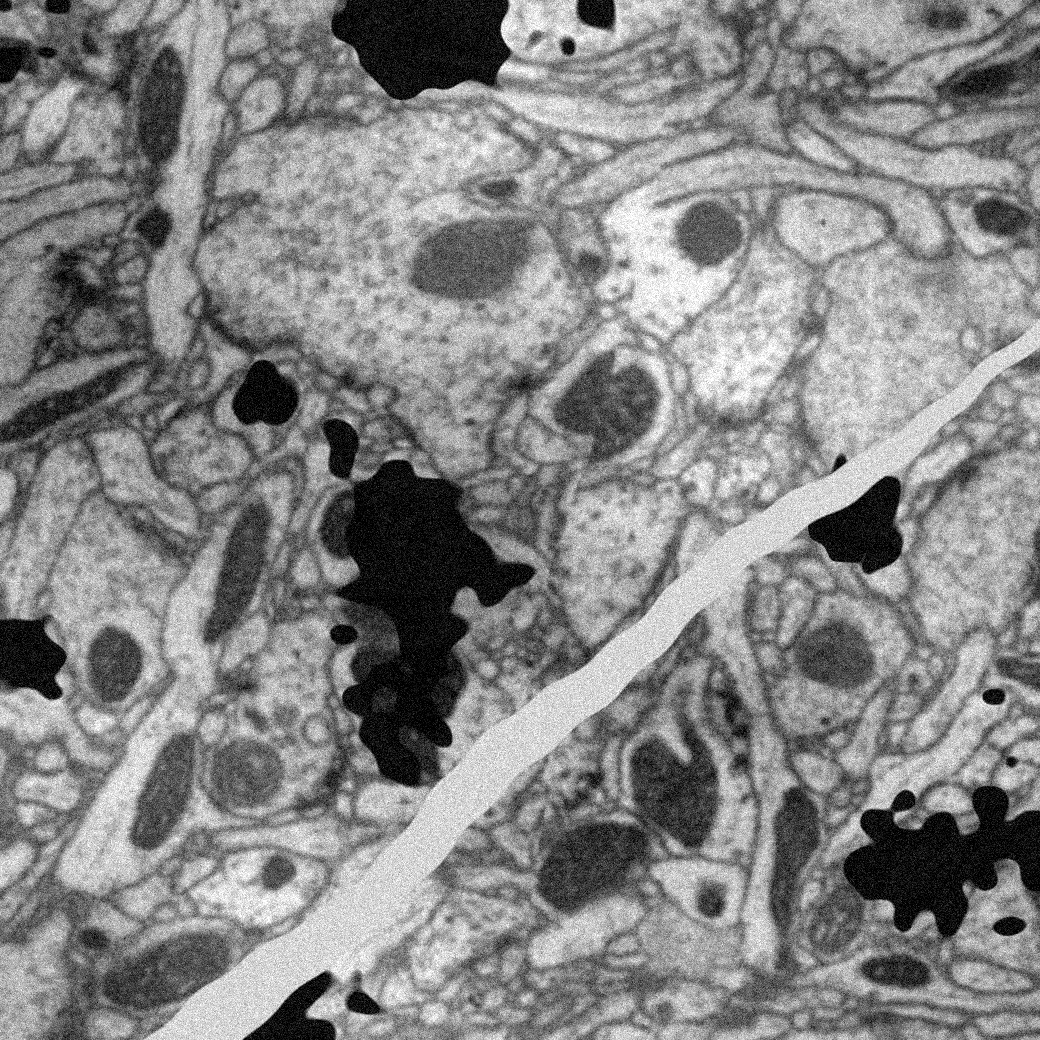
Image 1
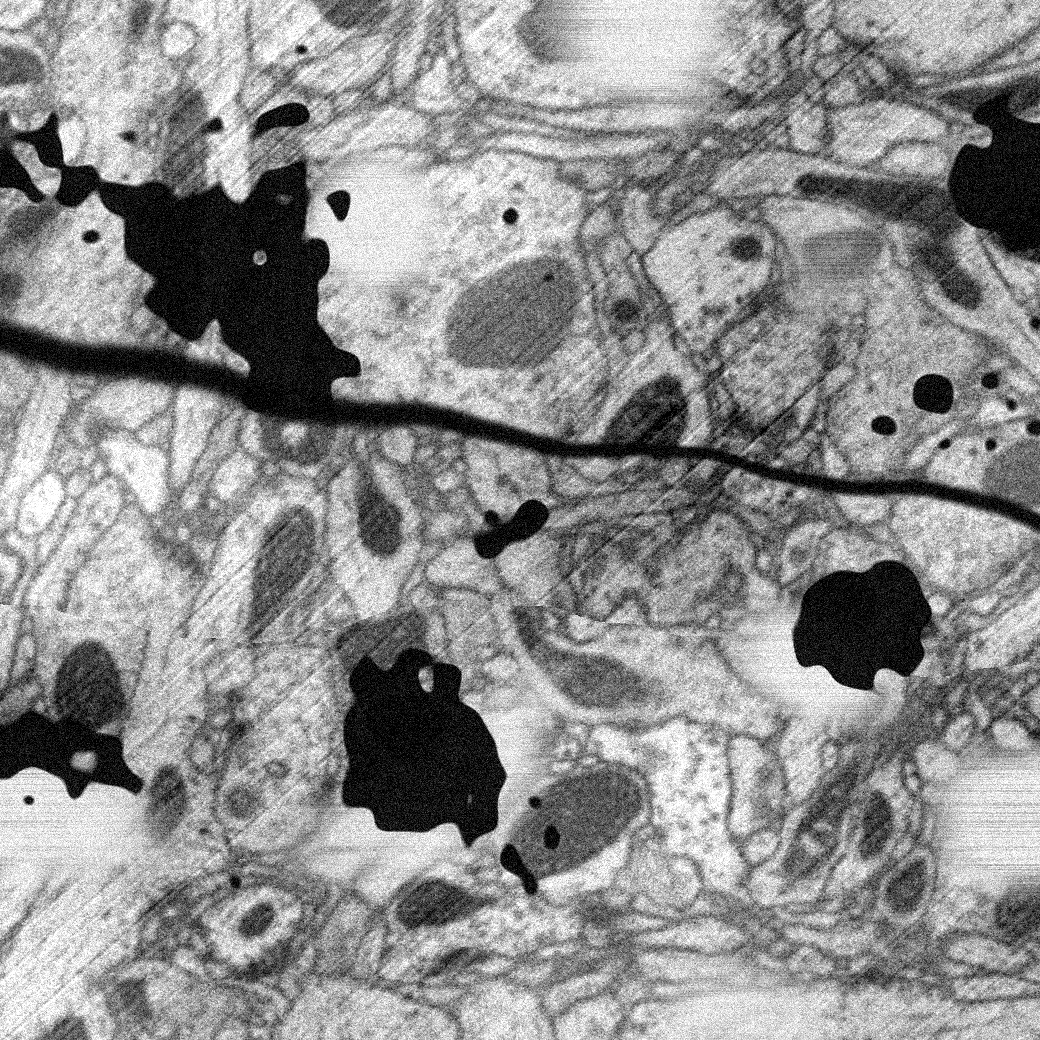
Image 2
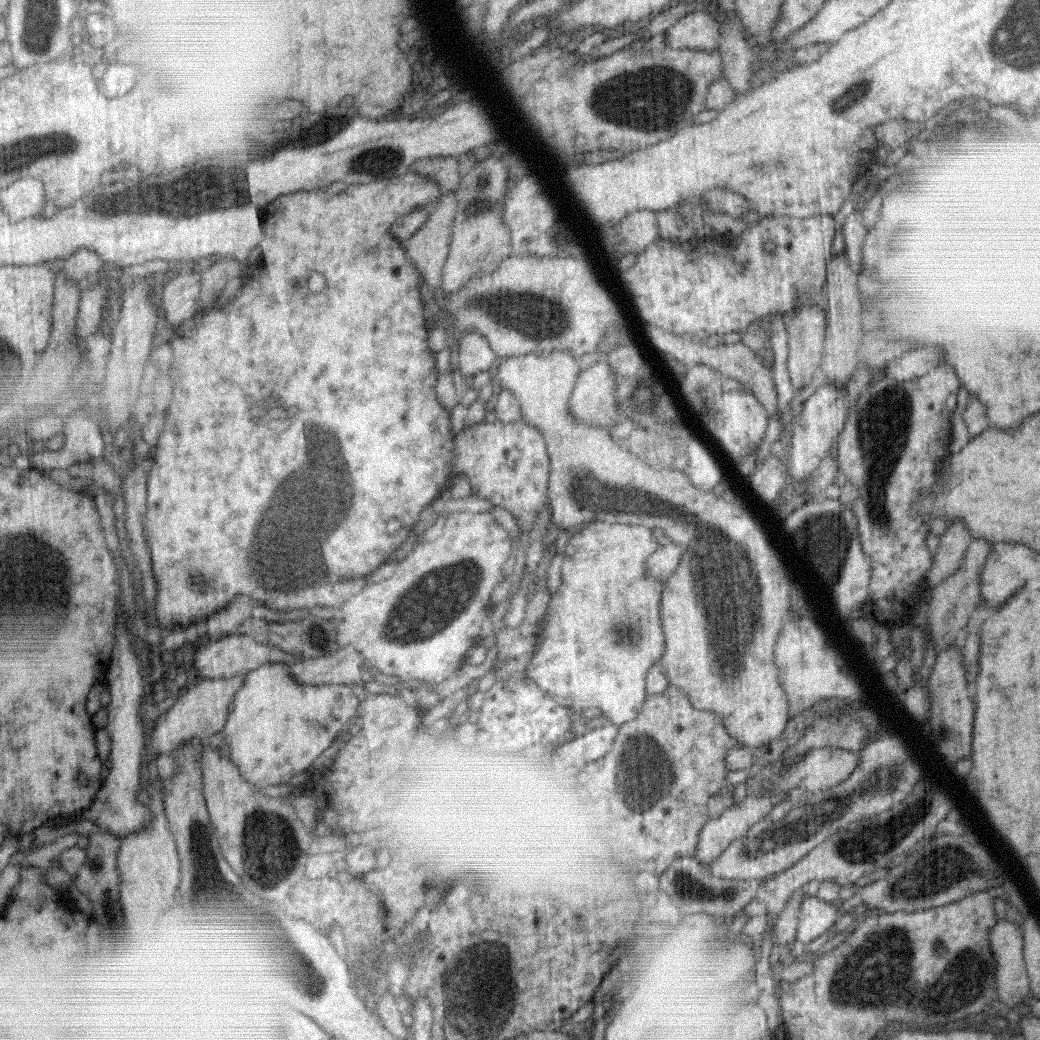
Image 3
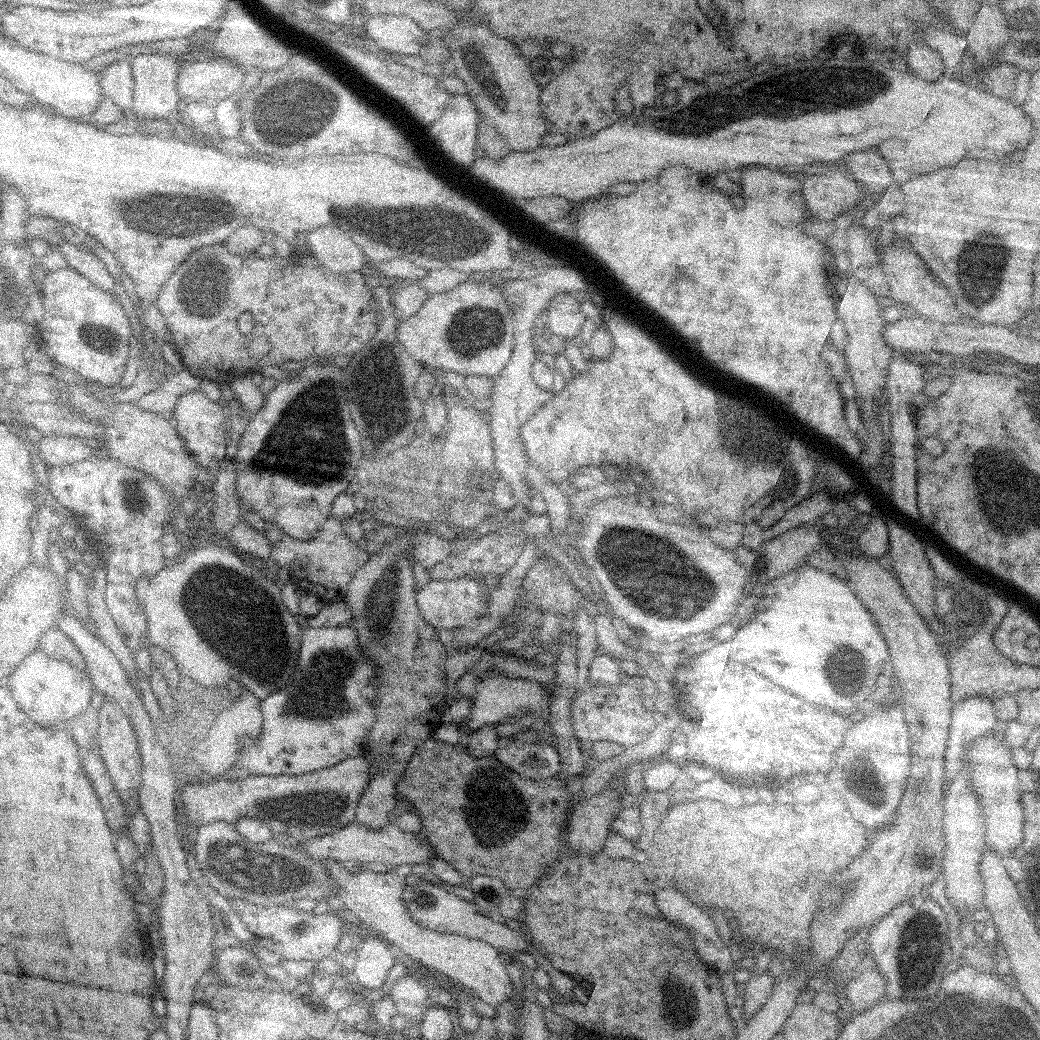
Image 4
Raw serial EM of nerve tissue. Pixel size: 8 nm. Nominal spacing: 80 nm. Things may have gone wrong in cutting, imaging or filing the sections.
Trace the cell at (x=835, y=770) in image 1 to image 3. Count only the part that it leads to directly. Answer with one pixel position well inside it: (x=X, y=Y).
(x=725, y=603)

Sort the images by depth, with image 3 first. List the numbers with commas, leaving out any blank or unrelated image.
3, 2, 4, 1

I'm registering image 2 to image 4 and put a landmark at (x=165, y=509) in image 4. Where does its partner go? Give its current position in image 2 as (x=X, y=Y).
(x=443, y=878)

